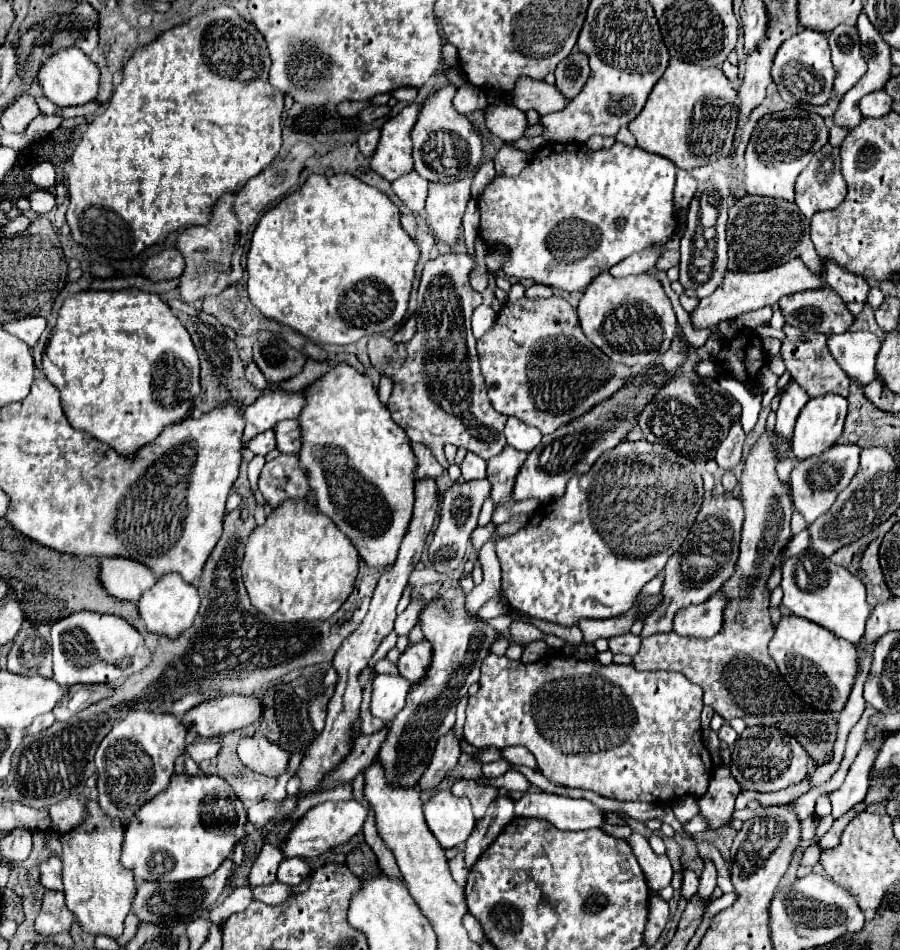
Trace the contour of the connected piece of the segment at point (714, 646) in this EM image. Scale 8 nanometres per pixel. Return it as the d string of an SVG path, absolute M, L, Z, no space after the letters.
M762 434L762 438L756 442L756 446L750 450L744 466L744 474L740 478L742 486L742 504L746 510L746 520L742 526L742 544L740 544L740 558L736 564L736 572L728 584L724 584L724 592L732 592L732 608L728 608L728 616L724 616L724 628L714 638L684 638L676 632L670 634L656 634L642 640L640 652L634 656L634 666L638 670L676 670L682 672L690 682L698 684L704 690L704 704L712 706L724 720L742 718L746 726L776 726L790 736L796 736L796 740L802 742L806 752L812 758L824 760L828 754L832 754L832 744L836 740L836 720L828 712L814 712L810 710L794 692L790 692L786 680L778 672L774 660L768 654L768 644L774 636L774 624L770 622L768 614L768 598L766 592L766 580L772 572L772 560L776 558L776 552L780 552L788 540L790 540L790 516L792 516L792 504L788 496L788 488L784 482L776 476L776 458L772 452L772 444L778 446L782 454L790 448L790 444L780 444L776 440L776 434Z

